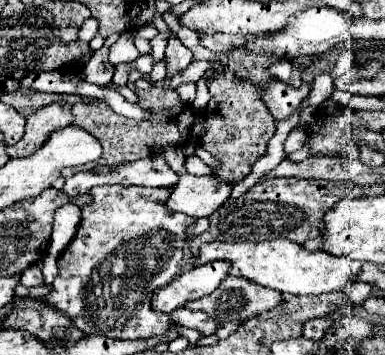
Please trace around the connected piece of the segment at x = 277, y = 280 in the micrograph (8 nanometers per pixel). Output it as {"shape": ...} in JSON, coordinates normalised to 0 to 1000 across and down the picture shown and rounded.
{"shape":[[[732,668],[675,679],[675,685],[556,679],[519,696],[519,718],[504,735],[504,746],[525,746],[561,730],[582,730],[603,741],[597,775],[644,780],[649,792],[665,792],[686,808],[706,808],[706,814],[722,814],[727,825],[753,825],[753,831],[836,831],[836,825],[888,820],[904,797],[930,792],[940,763],[935,735],[914,735],[909,724],[894,724],[894,718],[862,718],[836,701],[800,707],[790,690],[774,690]]]}

